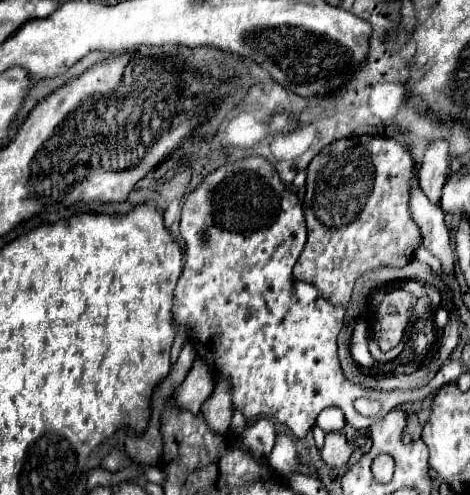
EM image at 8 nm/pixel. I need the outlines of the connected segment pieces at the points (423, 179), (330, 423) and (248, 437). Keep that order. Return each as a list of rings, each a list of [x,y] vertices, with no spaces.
[[[446,141],[430,143],[424,155],[424,163],[418,169],[418,183],[426,197],[436,205],[440,205],[440,193],[448,179],[448,167],[450,167],[448,143]]]
[[[324,409],[320,415],[318,415],[318,421],[316,425],[324,431],[324,433],[332,433],[332,431],[340,431],[346,421],[344,421],[344,413],[340,409]]]
[[[258,419],[252,425],[248,425],[248,429],[238,437],[240,443],[244,443],[244,447],[248,447],[248,451],[252,451],[252,455],[264,455],[264,459],[270,455],[272,447],[274,447],[274,425],[270,419]]]

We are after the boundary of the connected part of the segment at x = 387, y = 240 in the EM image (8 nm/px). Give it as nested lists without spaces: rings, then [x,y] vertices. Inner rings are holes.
[[[350,137],[324,147],[308,165],[304,217],[308,225],[308,243],[294,267],[296,281],[312,283],[334,305],[346,307],[356,279],[368,269],[392,265],[404,267],[422,243],[420,229],[408,211],[414,159],[396,139]]]

